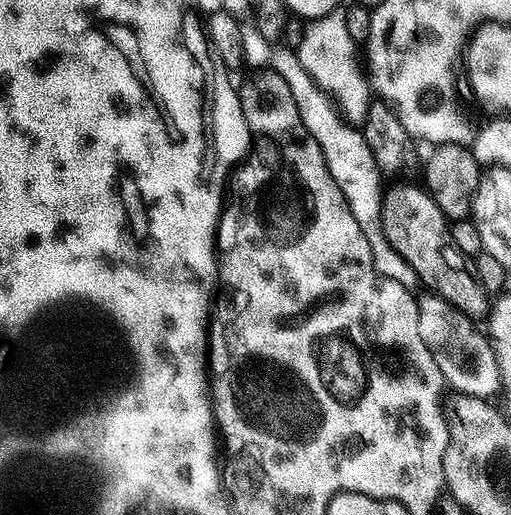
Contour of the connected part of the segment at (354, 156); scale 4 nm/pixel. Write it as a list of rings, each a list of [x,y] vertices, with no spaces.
[[[276,45],[272,51],[271,70],[282,73],[286,85],[290,85],[290,93],[294,97],[294,105],[298,105],[298,113],[302,117],[302,125],[318,141],[318,149],[322,149],[322,157],[330,169],[330,177],[338,181],[338,189],[342,189],[342,181],[360,181],[348,179],[348,175],[382,175],[374,161],[374,153],[370,153],[370,145],[366,145],[366,137],[359,126],[347,123],[344,116],[336,109],[336,104],[329,99],[328,94],[319,87],[302,69],[302,61],[297,57],[295,50],[287,45]]]

